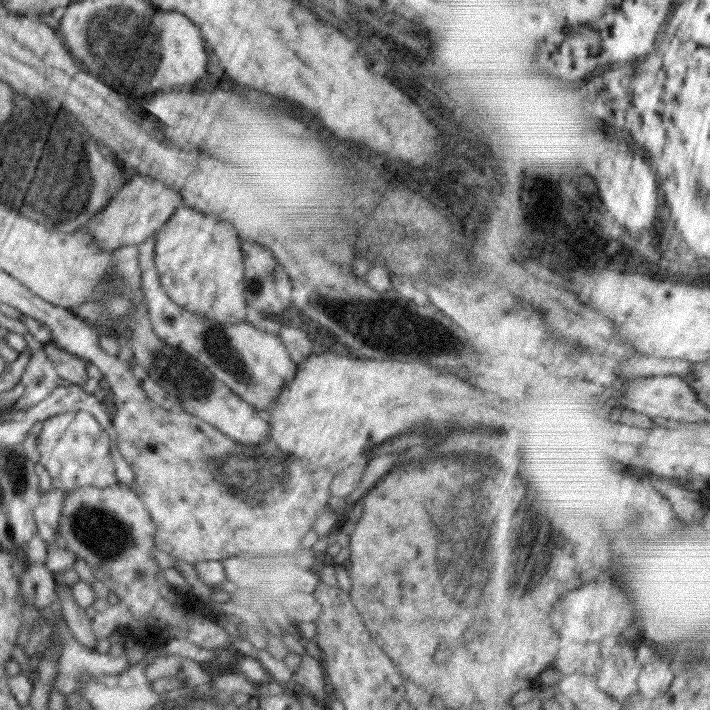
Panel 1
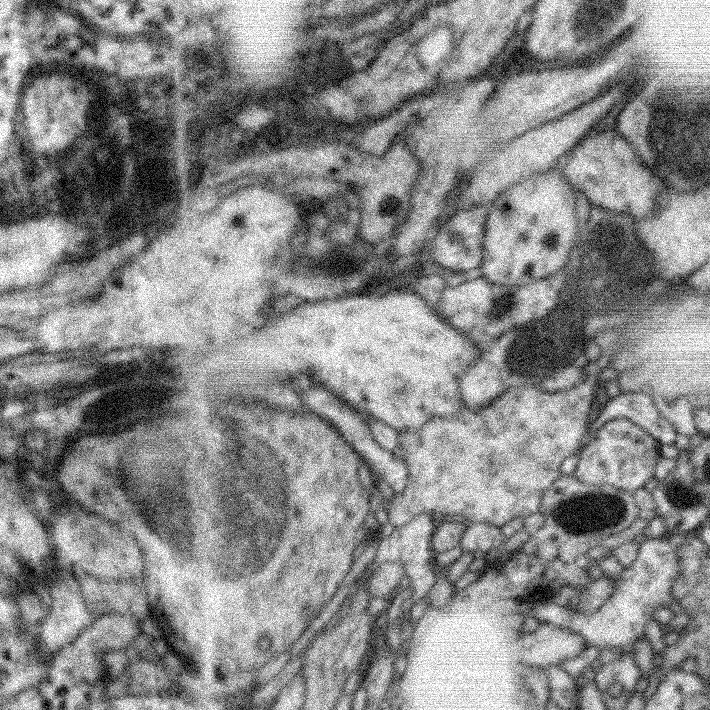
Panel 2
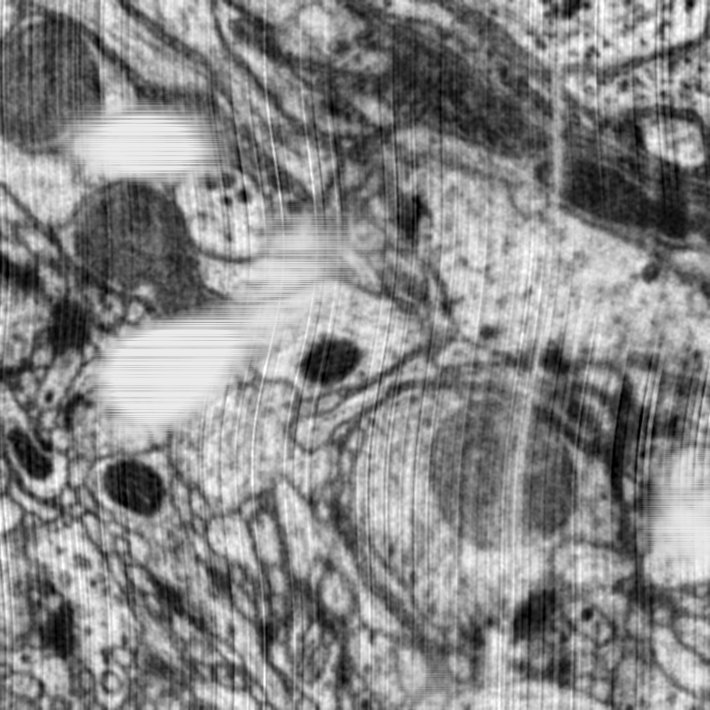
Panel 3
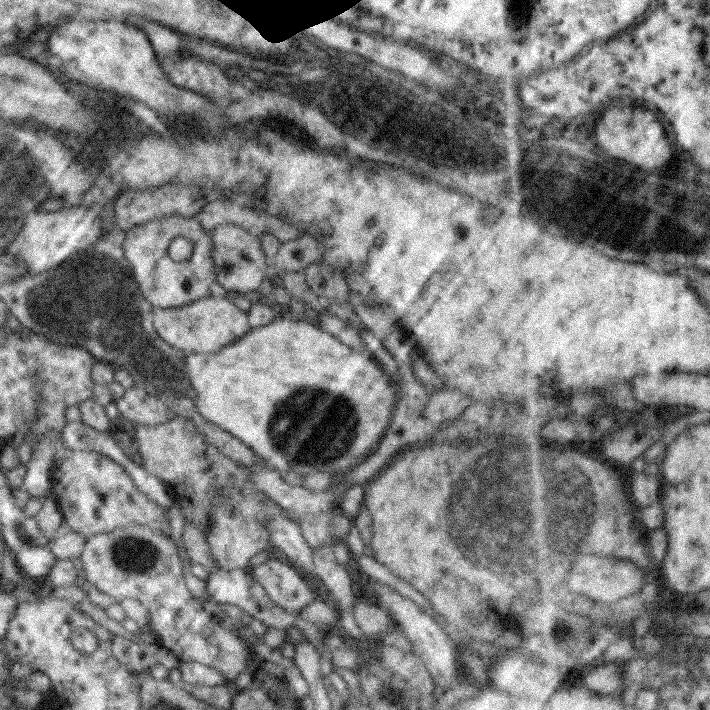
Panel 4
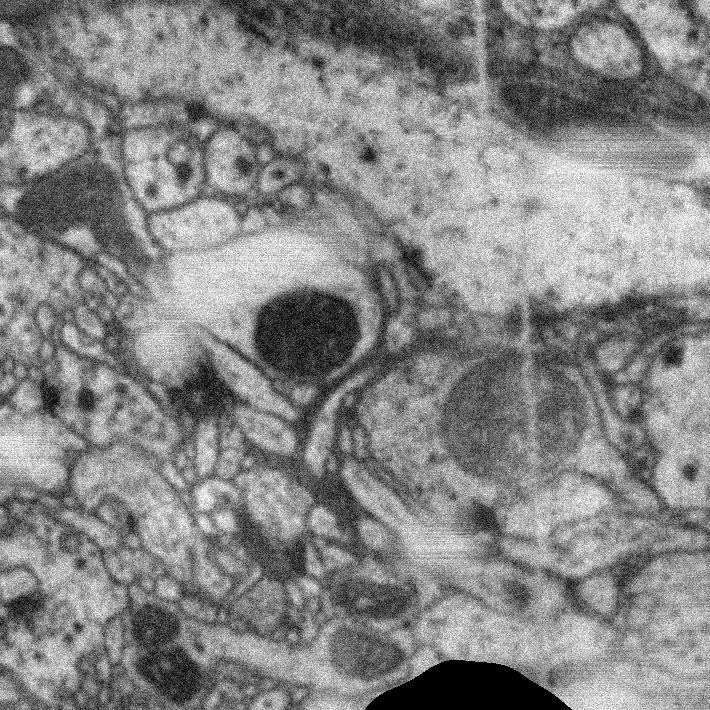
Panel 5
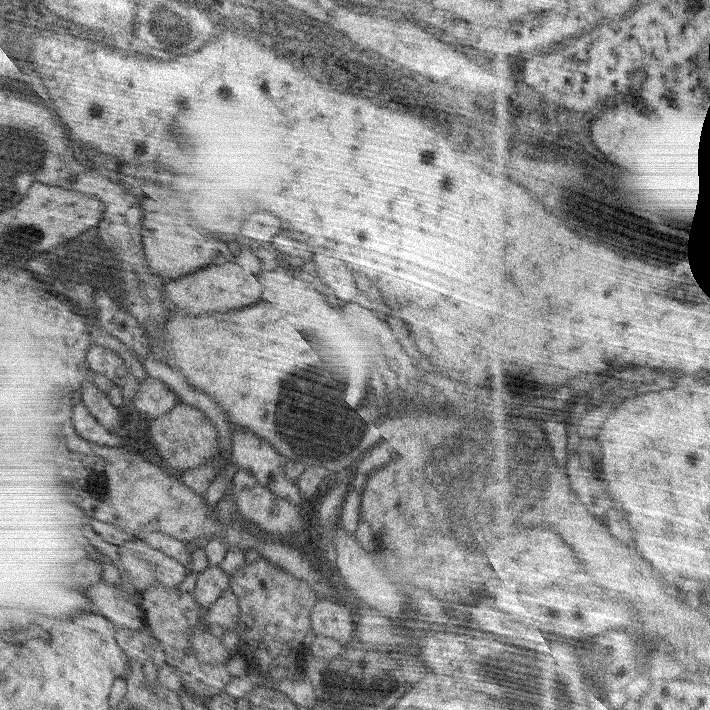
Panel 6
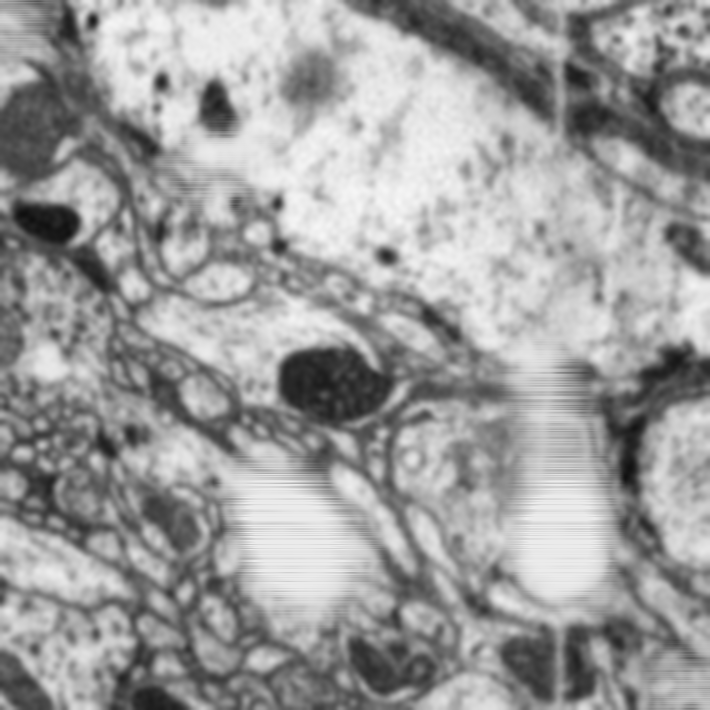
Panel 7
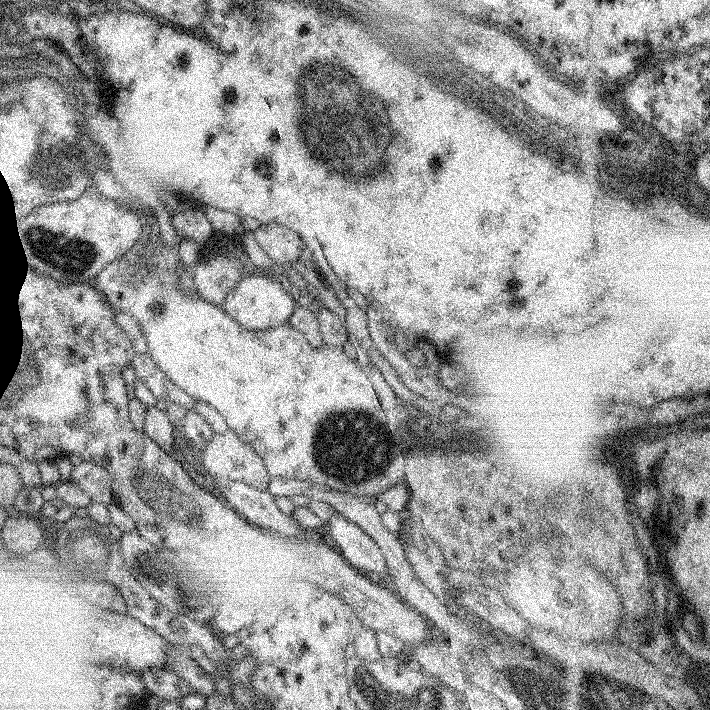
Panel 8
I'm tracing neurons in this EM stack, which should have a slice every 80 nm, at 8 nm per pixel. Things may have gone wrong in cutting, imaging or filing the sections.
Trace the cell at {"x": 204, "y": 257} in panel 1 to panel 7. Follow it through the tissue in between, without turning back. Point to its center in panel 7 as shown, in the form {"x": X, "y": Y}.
{"x": 184, "y": 239}

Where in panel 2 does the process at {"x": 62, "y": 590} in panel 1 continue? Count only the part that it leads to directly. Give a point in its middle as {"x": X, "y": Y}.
{"x": 598, "y": 592}

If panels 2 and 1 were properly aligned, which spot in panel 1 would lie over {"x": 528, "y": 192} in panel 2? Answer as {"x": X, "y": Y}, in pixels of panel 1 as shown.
{"x": 197, "y": 222}

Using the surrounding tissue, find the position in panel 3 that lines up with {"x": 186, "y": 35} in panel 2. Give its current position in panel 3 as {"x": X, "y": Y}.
{"x": 551, "y": 49}

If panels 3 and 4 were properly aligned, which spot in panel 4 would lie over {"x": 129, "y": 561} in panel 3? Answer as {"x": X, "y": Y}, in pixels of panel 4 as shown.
{"x": 133, "y": 628}

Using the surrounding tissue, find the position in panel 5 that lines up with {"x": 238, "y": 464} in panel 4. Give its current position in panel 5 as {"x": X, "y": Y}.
{"x": 233, "y": 368}

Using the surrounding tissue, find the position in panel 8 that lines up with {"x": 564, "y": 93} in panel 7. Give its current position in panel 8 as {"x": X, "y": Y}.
{"x": 594, "y": 153}

